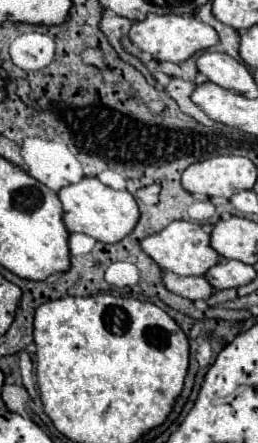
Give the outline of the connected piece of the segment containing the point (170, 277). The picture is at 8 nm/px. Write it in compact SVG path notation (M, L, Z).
M165 272L163 282L169 292L189 298L193 302L195 300L209 300L209 296L213 294L213 286L207 282L205 276L185 276L183 278L173 272Z

